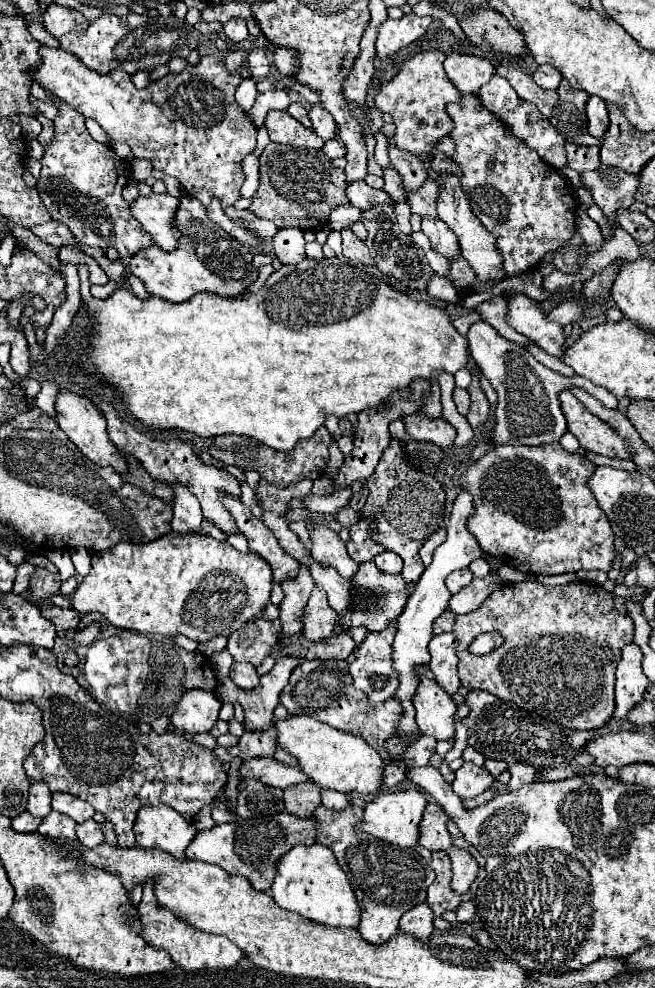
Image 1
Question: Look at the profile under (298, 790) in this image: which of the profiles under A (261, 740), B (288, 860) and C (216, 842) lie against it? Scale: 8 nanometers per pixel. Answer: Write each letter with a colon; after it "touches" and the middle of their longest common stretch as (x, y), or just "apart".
A: apart
B: apart
C: touches (297, 816)

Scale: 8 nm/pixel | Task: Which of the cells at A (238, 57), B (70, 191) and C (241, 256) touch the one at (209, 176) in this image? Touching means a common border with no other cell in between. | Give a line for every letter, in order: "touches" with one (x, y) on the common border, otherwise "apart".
A: touches (226, 66)
B: touches (71, 106)
C: touches (195, 198)

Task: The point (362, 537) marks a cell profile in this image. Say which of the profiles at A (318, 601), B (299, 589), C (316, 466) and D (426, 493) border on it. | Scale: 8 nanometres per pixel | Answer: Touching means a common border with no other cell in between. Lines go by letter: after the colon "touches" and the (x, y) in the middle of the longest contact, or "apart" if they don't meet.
A: apart
B: apart
C: apart
D: touches (376, 540)

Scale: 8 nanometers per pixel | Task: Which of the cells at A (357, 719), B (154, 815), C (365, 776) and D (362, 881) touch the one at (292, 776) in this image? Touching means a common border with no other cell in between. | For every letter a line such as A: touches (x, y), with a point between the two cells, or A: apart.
A: apart
B: apart
C: touches (304, 772)
D: apart

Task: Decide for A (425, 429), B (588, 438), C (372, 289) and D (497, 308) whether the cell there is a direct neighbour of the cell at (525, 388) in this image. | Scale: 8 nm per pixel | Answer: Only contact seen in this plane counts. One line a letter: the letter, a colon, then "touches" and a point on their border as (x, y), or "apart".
A: apart
B: touches (561, 407)
C: touches (467, 344)
D: touches (500, 334)

